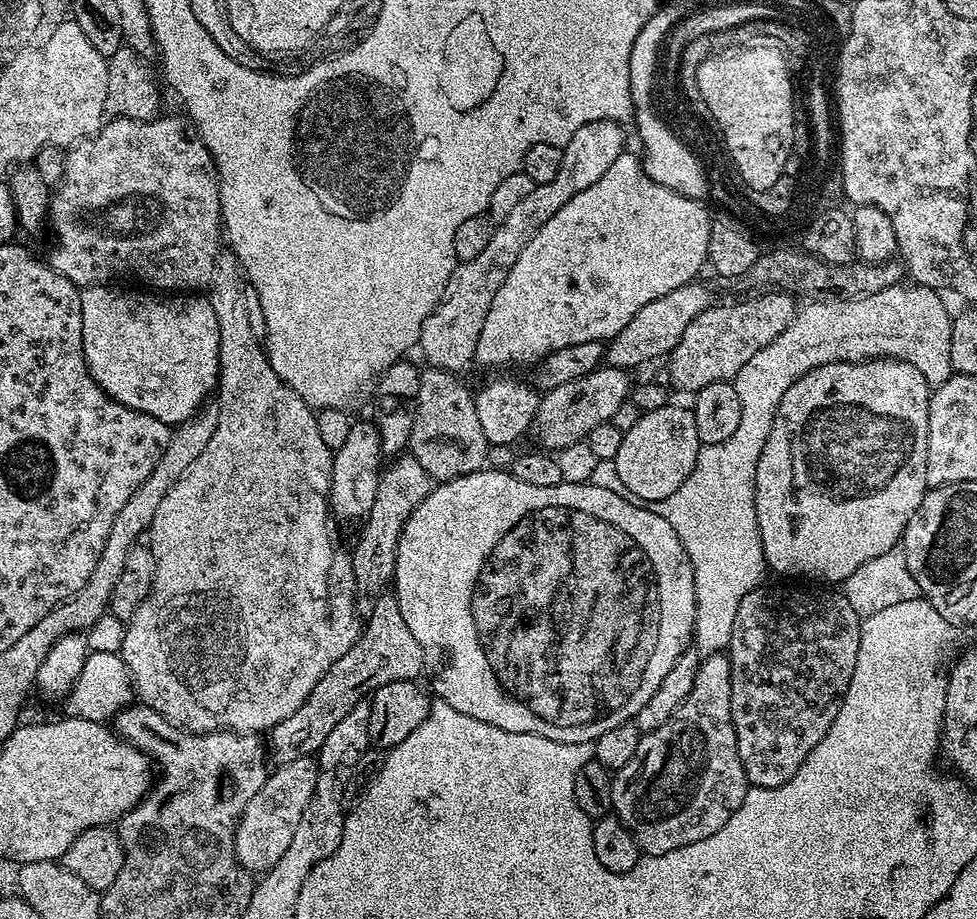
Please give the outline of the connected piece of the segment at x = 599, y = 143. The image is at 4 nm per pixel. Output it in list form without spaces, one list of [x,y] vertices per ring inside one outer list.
[[[599,120],[582,126],[582,130],[578,130],[578,134],[574,134],[574,138],[570,138],[570,142],[563,145],[562,166],[558,166],[558,175],[554,178],[554,182],[538,184],[534,190],[530,190],[530,195],[505,220],[496,224],[490,243],[474,258],[457,263],[456,269],[450,274],[450,282],[446,282],[446,290],[438,306],[428,315],[422,326],[418,348],[419,351],[424,351],[424,356],[428,359],[427,363],[431,367],[440,368],[443,372],[459,373],[460,368],[466,367],[472,359],[477,359],[476,347],[478,334],[482,334],[482,322],[486,322],[490,302],[494,302],[494,294],[502,290],[514,262],[522,258],[522,250],[530,246],[534,234],[538,234],[538,230],[542,230],[542,226],[546,226],[546,222],[550,222],[550,218],[554,218],[554,214],[558,214],[558,210],[562,210],[562,206],[566,206],[566,202],[570,202],[574,194],[582,194],[582,190],[590,190],[590,186],[594,186],[594,182],[598,182],[598,178],[602,178],[602,174],[606,174],[606,170],[614,166],[614,158],[618,158],[626,150],[624,128],[625,125],[619,120]]]

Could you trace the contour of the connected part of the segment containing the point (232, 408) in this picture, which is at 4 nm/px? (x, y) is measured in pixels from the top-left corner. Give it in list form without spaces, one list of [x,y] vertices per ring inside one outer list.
[[[222,250],[218,254],[218,258],[214,262],[214,274],[208,283],[206,295],[210,306],[214,306],[214,315],[218,317],[218,354],[220,355],[218,426],[214,426],[214,435],[210,437],[210,443],[207,444],[206,450],[202,450],[202,454],[196,459],[194,466],[190,466],[186,470],[186,474],[182,474],[182,478],[178,478],[178,482],[174,482],[174,486],[170,486],[169,492],[166,493],[166,498],[162,498],[162,502],[158,505],[158,511],[154,513],[154,522],[150,529],[152,553],[156,559],[154,586],[150,590],[146,602],[142,602],[142,606],[138,606],[138,610],[134,610],[134,618],[126,621],[122,646],[118,654],[124,659],[126,670],[132,679],[135,699],[139,703],[147,704],[149,708],[158,710],[158,714],[165,716],[177,728],[182,728],[186,732],[255,732],[264,734],[269,729],[272,729],[276,723],[290,718],[290,714],[294,714],[294,710],[298,710],[298,706],[302,706],[302,702],[306,702],[310,690],[314,690],[314,686],[318,686],[318,678],[322,678],[322,674],[326,674],[326,670],[330,670],[330,666],[334,666],[334,662],[338,662],[338,658],[342,658],[342,654],[346,654],[346,650],[350,650],[350,646],[354,646],[354,642],[360,637],[362,628],[358,620],[356,624],[355,618],[350,613],[332,612],[331,606],[328,605],[328,579],[332,576],[332,532],[328,529],[328,520],[330,522],[329,492],[331,490],[333,449],[331,447],[328,449],[328,444],[324,441],[323,434],[320,433],[320,424],[316,421],[317,413],[298,394],[294,394],[294,390],[290,390],[290,386],[286,386],[282,382],[282,378],[278,378],[274,366],[270,366],[268,353],[261,337],[256,336],[254,329],[250,327],[250,321],[246,314],[246,277],[238,258],[231,250]]]

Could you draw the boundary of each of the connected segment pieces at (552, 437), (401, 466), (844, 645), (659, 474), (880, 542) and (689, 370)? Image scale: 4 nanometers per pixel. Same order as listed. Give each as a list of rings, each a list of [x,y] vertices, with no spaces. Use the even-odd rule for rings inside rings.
[[[601,367],[595,372],[591,372],[588,376],[582,378],[574,378],[574,382],[565,382],[562,386],[554,386],[554,390],[543,393],[540,396],[540,405],[536,411],[536,417],[532,420],[530,436],[537,440],[539,447],[544,450],[556,450],[552,448],[572,448],[576,443],[587,441],[590,430],[594,430],[594,426],[609,423],[614,414],[614,410],[618,410],[618,406],[622,406],[622,402],[629,399],[630,396],[630,379],[629,373],[623,368]]]
[[[410,454],[395,457],[380,473],[374,506],[364,527],[355,537],[356,549],[352,552],[352,576],[356,579],[356,604],[364,614],[371,612],[372,604],[389,591],[390,581],[396,575],[396,555],[402,530],[414,510],[432,493],[434,481]]]
[[[761,586],[750,590],[742,603],[738,605],[738,614],[734,617],[734,630],[730,634],[730,642],[726,655],[730,662],[730,718],[734,722],[736,735],[736,749],[738,758],[742,762],[742,770],[746,770],[749,785],[754,788],[777,788],[794,778],[798,774],[798,766],[806,762],[810,750],[826,738],[826,730],[834,726],[834,718],[838,718],[840,703],[844,701],[846,690],[850,686],[850,678],[854,674],[854,666],[858,662],[858,646],[860,645],[860,625],[862,619],[854,612],[843,591],[807,592],[804,588],[767,588]]]
[[[670,402],[658,410],[643,413],[638,422],[624,433],[622,447],[614,461],[621,484],[619,487],[640,502],[659,502],[662,498],[670,498],[670,494],[686,482],[690,470],[694,470],[701,447],[691,407],[684,405],[683,408],[676,402]]]
[[[873,358],[859,362],[842,364],[823,364],[798,378],[786,394],[782,394],[782,402],[778,402],[778,410],[774,414],[774,422],[770,430],[770,438],[766,446],[762,446],[762,454],[758,458],[756,471],[756,517],[758,530],[762,538],[764,563],[769,569],[781,572],[784,576],[809,576],[812,580],[829,580],[829,585],[836,586],[850,578],[863,563],[884,555],[888,550],[899,545],[904,539],[904,531],[918,506],[924,493],[928,491],[926,482],[926,438],[930,426],[928,413],[928,397],[930,385],[910,362],[895,358]]]
[[[768,290],[753,296],[756,296],[753,300],[740,300],[737,304],[717,303],[686,326],[682,342],[678,342],[666,357],[668,376],[682,391],[695,394],[699,388],[710,386],[715,380],[735,381],[736,372],[742,370],[758,350],[766,350],[766,346],[790,326],[798,304],[789,293]]]

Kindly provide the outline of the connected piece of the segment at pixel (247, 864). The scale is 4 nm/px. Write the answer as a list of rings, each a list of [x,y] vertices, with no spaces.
[[[312,756],[281,764],[269,775],[262,790],[250,798],[236,825],[236,835],[232,837],[232,848],[241,868],[253,874],[263,874],[276,865],[282,854],[286,854],[286,846],[290,846],[290,838],[294,838],[302,810],[306,810],[306,802],[310,802],[315,781],[316,762]]]

